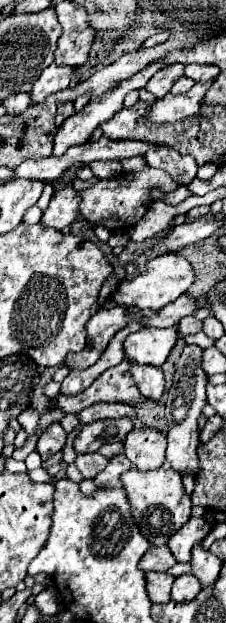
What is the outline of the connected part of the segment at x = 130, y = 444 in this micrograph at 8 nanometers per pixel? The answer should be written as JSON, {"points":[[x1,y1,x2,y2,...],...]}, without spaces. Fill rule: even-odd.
{"points":[[134,428,124,440,124,454,138,470,158,470,166,460,166,438,152,428]]}

